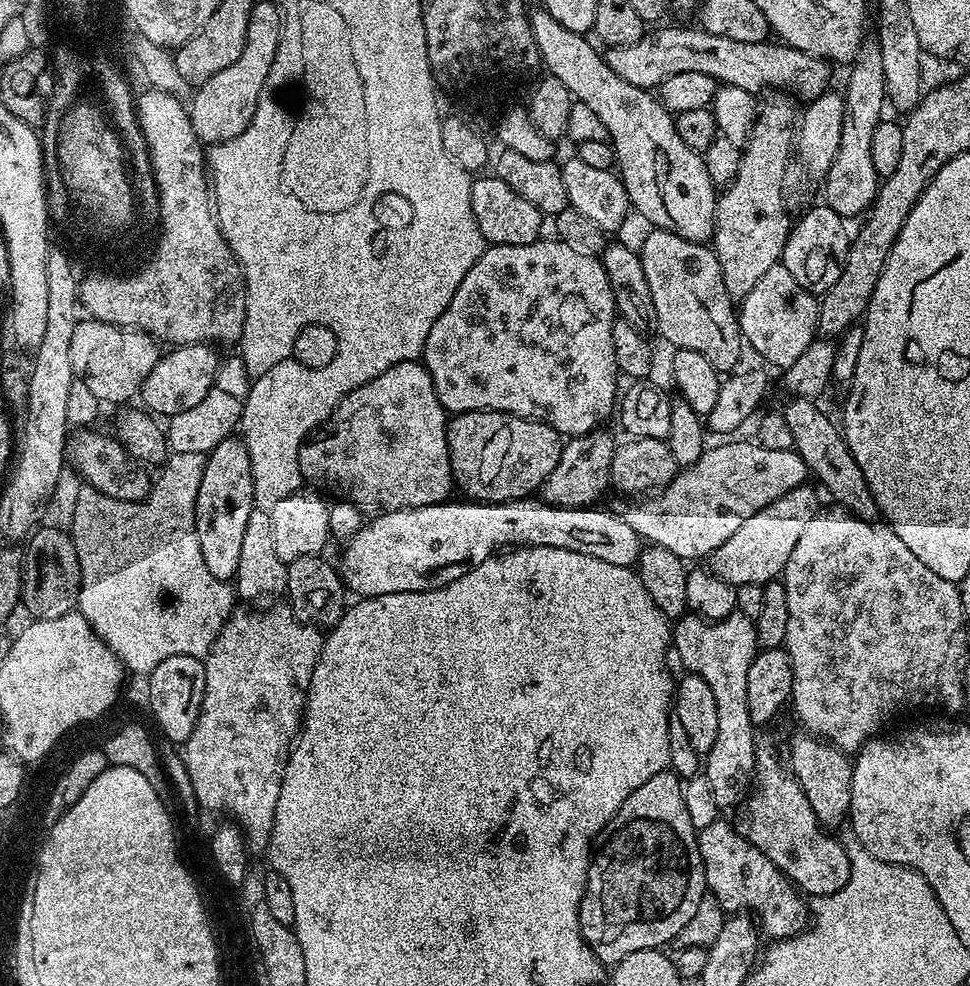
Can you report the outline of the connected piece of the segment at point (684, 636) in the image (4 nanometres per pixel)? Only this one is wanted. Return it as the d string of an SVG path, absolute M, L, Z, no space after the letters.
M731 612L725 620L703 620L695 614L685 614L675 621L672 628L671 647L674 656L684 663L685 673L702 678L706 686L714 694L714 702L718 705L718 734L714 737L714 746L706 754L702 764L703 775L708 777L710 791L714 793L714 802L721 810L735 809L747 797L752 786L752 775L756 769L757 729L750 722L750 709L746 706L746 673L750 670L750 662L756 657L756 621L741 612Z

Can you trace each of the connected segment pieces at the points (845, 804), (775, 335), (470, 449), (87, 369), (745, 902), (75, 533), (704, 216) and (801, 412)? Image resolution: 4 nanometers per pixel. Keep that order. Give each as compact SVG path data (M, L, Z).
M803 730L797 732L798 734L793 738L788 752L786 748L786 760L790 765L790 771L802 786L818 822L823 824L825 829L836 830L836 827L843 820L845 823L850 816L853 761L841 748L834 747L827 740L819 736L813 736L811 732Z
M778 263L762 279L754 285L754 290L739 301L738 319L740 335L765 360L765 365L773 364L777 370L783 370L793 365L802 352L817 339L816 323L820 306L817 297L806 291L786 270L783 263Z
M457 412L448 421L448 453L455 487L465 497L485 504L501 504L507 500L531 497L550 478L550 470L558 466L562 437L540 420L527 420L505 412Z
M81 318L74 326L74 334L70 337L70 366L72 375L84 382L101 403L112 402L115 406L135 399L142 382L146 382L146 374L154 370L162 355L161 345L149 332L139 332L136 328L119 328L101 320Z
M718 818L710 826L699 829L696 841L702 854L702 866L708 883L707 891L722 905L725 913L751 913L761 933L773 941L797 936L810 923L810 908L805 897L794 887L787 876L783 876L742 834L738 834L735 823Z
M172 452L159 469L160 477L157 475L153 479L151 492L139 504L131 504L125 500L115 500L109 496L103 496L98 490L87 486L81 487L81 492L76 496L76 509L72 512L70 535L76 547L78 566L80 567L78 610L86 618L86 622L90 622L90 626L96 631L100 641L120 659L120 663L124 665L129 673L142 672L142 674L149 674L160 662L178 654L201 658L207 656L214 638L218 638L222 626L226 623L228 617L232 615L234 605L237 603L238 597L233 585L227 580L219 580L214 578L214 574L210 574L210 570L206 567L206 561L202 558L202 546L198 546L196 503L198 502L198 486L202 486L202 470L204 469L205 459L206 456L202 453L186 454Z
M543 6L533 7L528 21L543 71L558 78L570 90L575 103L590 106L602 118L629 205L644 214L653 229L671 230L687 240L711 241L718 188L710 182L710 174L706 174L703 155L690 150L678 138L673 113L649 89L630 86L626 78L618 78L604 60L601 49L587 35L566 30Z
M801 396L789 399L789 404L782 408L786 422L790 425L790 434L794 437L792 447L808 465L809 473L816 476L815 483L825 488L841 509L863 520L875 521L880 516L880 508L876 505L874 494L866 482L866 474L854 462L854 454L850 454L848 443L844 441L843 431L819 408L816 400L807 400Z

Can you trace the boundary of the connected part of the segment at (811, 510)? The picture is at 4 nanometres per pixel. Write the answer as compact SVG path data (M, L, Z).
M805 482L782 494L782 498L762 506L758 514L750 514L750 518L746 518L746 522L742 522L742 526L738 526L738 530L734 530L734 534L730 534L730 538L726 538L726 542L707 557L707 567L727 584L737 586L765 585L769 580L777 579L783 573L786 562L790 562L790 554L798 538L806 531L810 518L821 511L822 504L815 491L817 489L811 483Z

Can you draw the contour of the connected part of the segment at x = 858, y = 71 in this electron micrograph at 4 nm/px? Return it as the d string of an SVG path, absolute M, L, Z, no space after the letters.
M865 35L864 41L860 43L860 48L856 52L855 60L851 61L848 72L848 81L842 87L844 98L844 117L842 118L842 140L838 146L838 154L834 154L834 162L828 171L828 177L822 181L824 188L823 199L828 207L833 208L836 213L845 218L857 216L863 217L868 209L876 202L876 190L878 187L878 177L874 170L873 159L870 154L870 142L873 137L874 128L878 126L885 115L886 97L884 95L884 71L882 70L882 50L880 42L875 35Z

